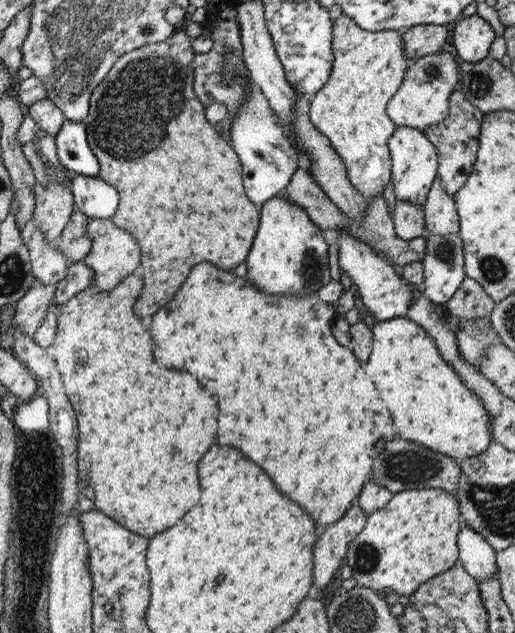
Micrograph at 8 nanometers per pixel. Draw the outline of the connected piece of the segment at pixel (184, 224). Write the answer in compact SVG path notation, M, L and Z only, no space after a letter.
M183 25L163 41L149 43L149 45L137 47L133 51L127 51L123 55L120 55L105 74L102 81L91 92L88 103L89 111L83 119L87 145L89 145L89 149L91 149L99 164L98 177L101 177L107 185L111 185L118 193L118 204L110 219L113 221L113 225L117 225L117 227L121 227L121 229L125 229L127 233L133 235L140 247L140 277L141 279L145 279L145 281L142 281L143 289L141 289L139 296L135 299L132 308L132 313L137 318L151 317L161 305L165 305L167 301L171 301L173 295L175 295L175 291L185 281L185 277L187 277L187 273L191 271L193 265L207 261L207 263L213 263L215 267L221 267L223 271L233 269L235 265L239 265L249 253L249 248L251 247L258 226L257 209L243 195L241 173L239 173L241 167L239 167L237 155L231 151L228 140L221 137L221 135L217 135L213 125L205 120L204 107L199 103L199 99L195 97L195 93L193 93L193 67L191 67L193 52L191 42L192 39L186 35Z

